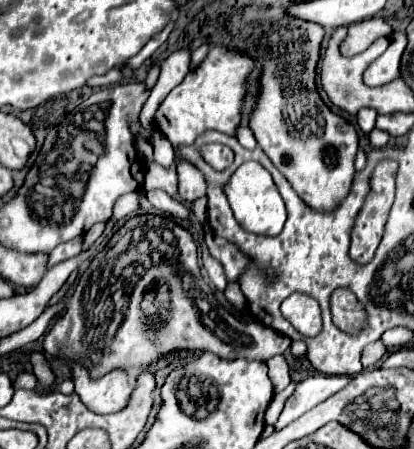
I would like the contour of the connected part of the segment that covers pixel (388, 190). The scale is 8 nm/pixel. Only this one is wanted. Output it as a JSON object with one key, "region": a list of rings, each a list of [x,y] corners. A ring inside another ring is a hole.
{"region":[[[382,161],[374,167],[372,175],[370,175],[370,191],[368,191],[368,197],[362,205],[362,209],[358,211],[358,217],[354,221],[354,227],[352,227],[352,235],[350,235],[350,257],[356,261],[356,263],[366,263],[374,257],[374,251],[382,239],[382,233],[384,233],[384,223],[388,219],[388,213],[390,213],[390,207],[394,203],[394,191],[396,191],[396,185],[394,185],[394,179],[396,179],[396,169],[398,169],[398,163],[396,161]]]}

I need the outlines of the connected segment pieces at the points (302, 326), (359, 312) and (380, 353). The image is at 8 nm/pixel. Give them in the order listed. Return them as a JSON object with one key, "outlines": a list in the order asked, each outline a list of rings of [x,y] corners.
{"outlines":[[[[296,293],[294,297],[286,299],[282,303],[282,315],[306,337],[314,337],[320,333],[322,327],[322,317],[320,317],[320,307],[318,303],[308,297]]],[[[336,289],[330,297],[332,321],[346,333],[356,333],[364,323],[364,307],[348,289]]],[[[380,341],[370,343],[370,345],[362,351],[362,365],[364,365],[364,369],[376,367],[376,365],[382,361],[384,355],[386,355],[386,347],[384,347]]]]}

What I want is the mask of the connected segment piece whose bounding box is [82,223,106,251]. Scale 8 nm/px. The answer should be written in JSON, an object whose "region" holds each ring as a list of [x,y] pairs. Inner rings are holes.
{"region":[[[98,223],[98,225],[92,225],[86,233],[84,233],[84,243],[82,243],[82,249],[84,251],[88,251],[98,239],[100,239],[100,235],[104,233],[104,229],[106,229],[106,223]]]}

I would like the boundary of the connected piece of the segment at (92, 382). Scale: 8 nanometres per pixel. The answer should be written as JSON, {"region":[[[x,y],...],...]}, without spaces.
{"region":[[[68,363],[68,369],[74,381],[74,391],[90,411],[108,415],[126,407],[134,389],[132,377],[126,369],[112,369],[102,377],[90,377],[82,365],[74,363]]]}

